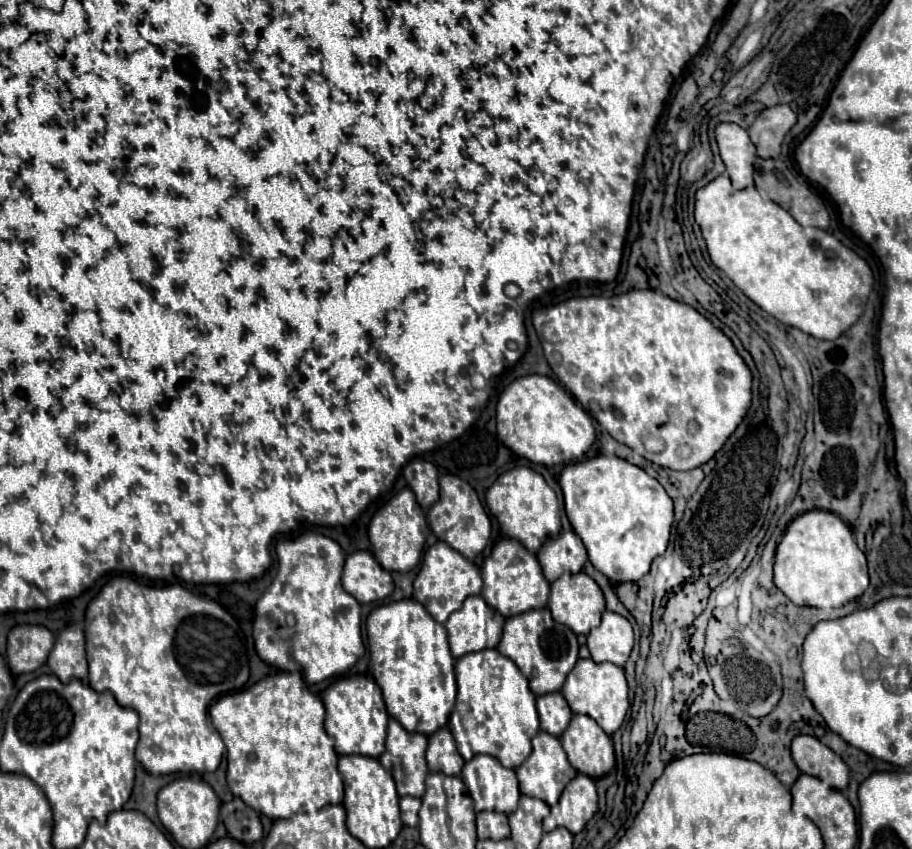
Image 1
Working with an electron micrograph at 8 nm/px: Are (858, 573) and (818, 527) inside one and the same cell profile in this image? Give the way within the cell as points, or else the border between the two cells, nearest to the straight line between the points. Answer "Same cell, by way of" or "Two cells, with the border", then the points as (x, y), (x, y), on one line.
Same cell, by way of (838, 548)

